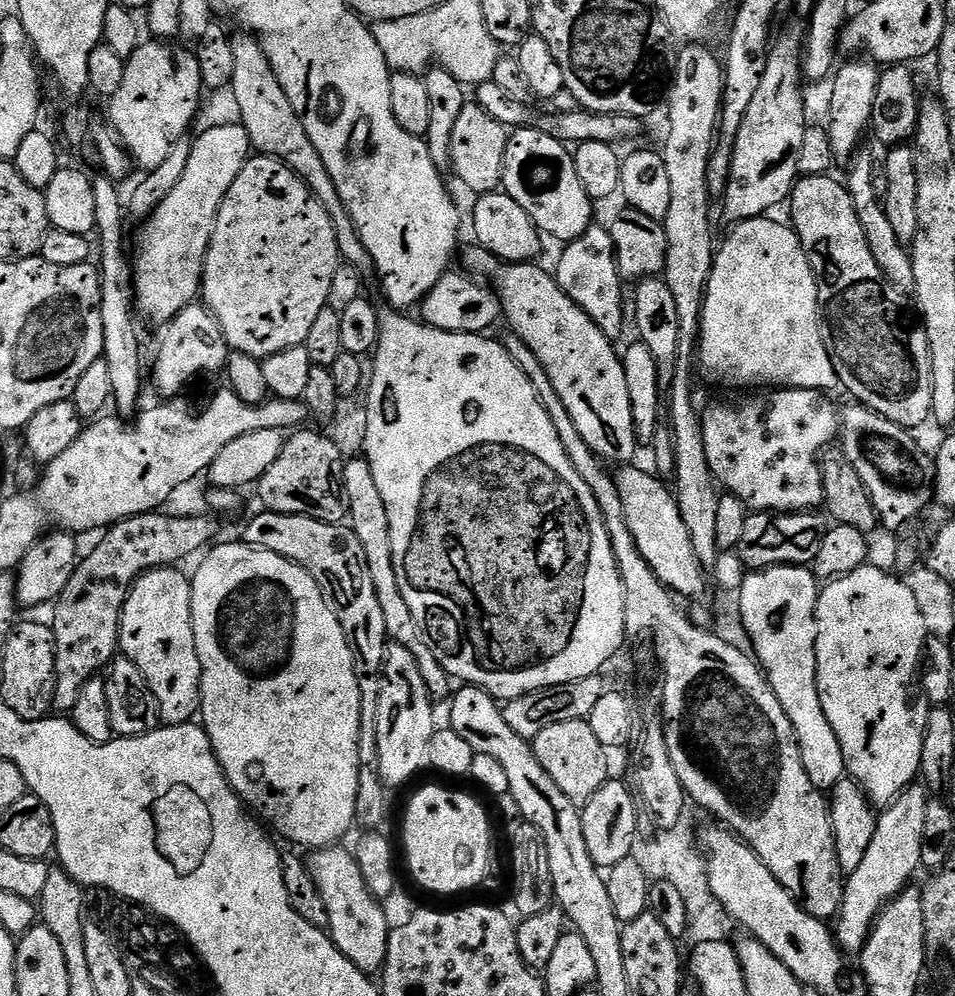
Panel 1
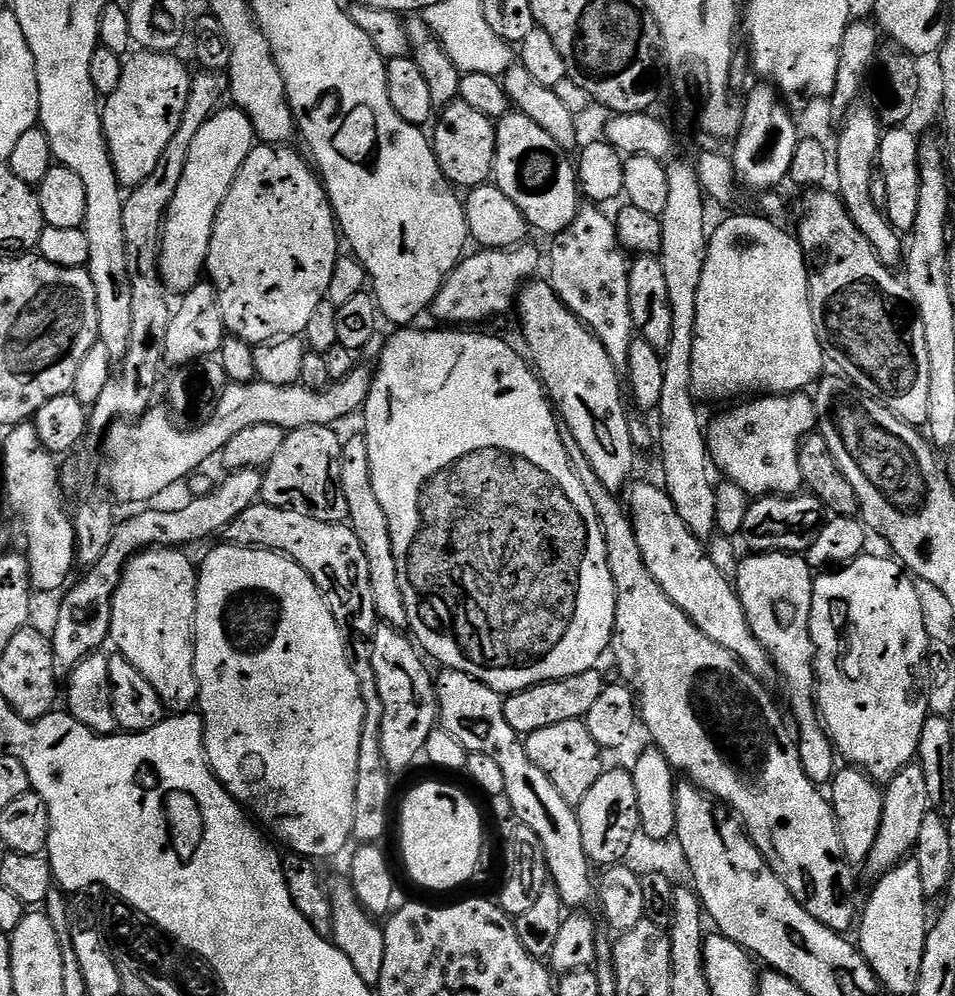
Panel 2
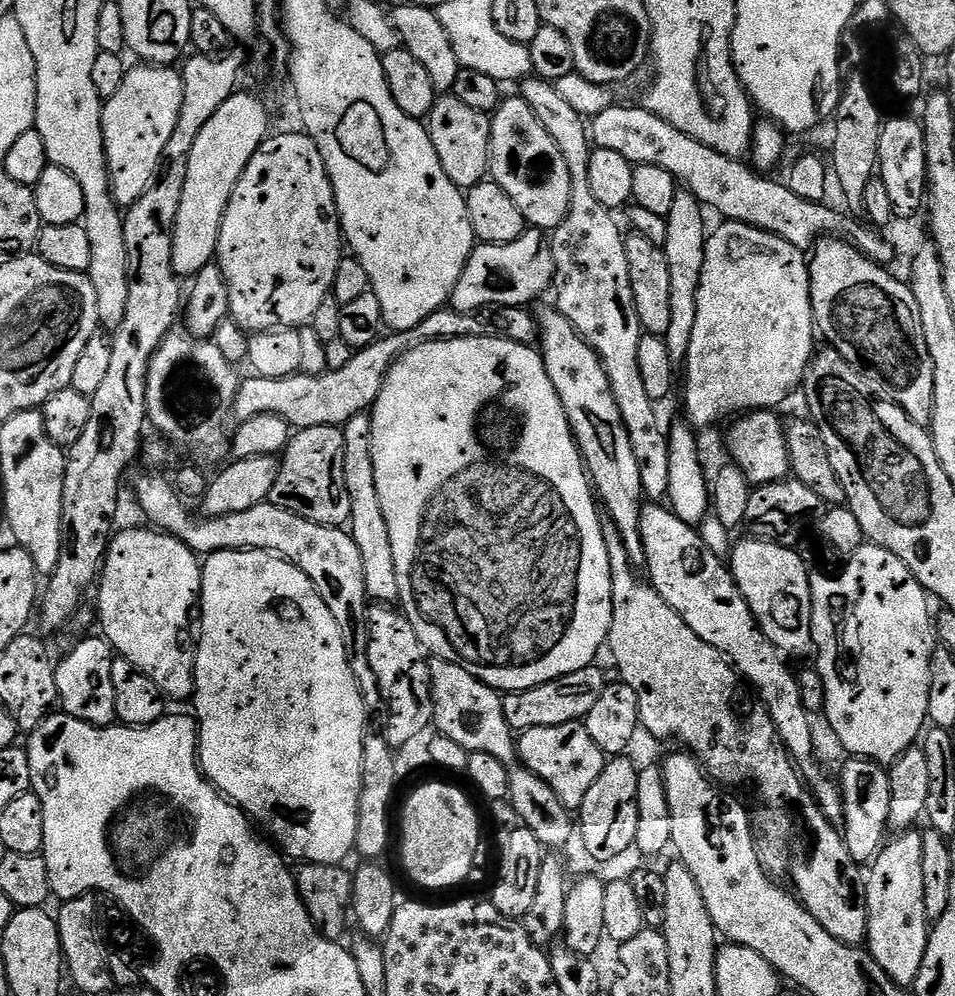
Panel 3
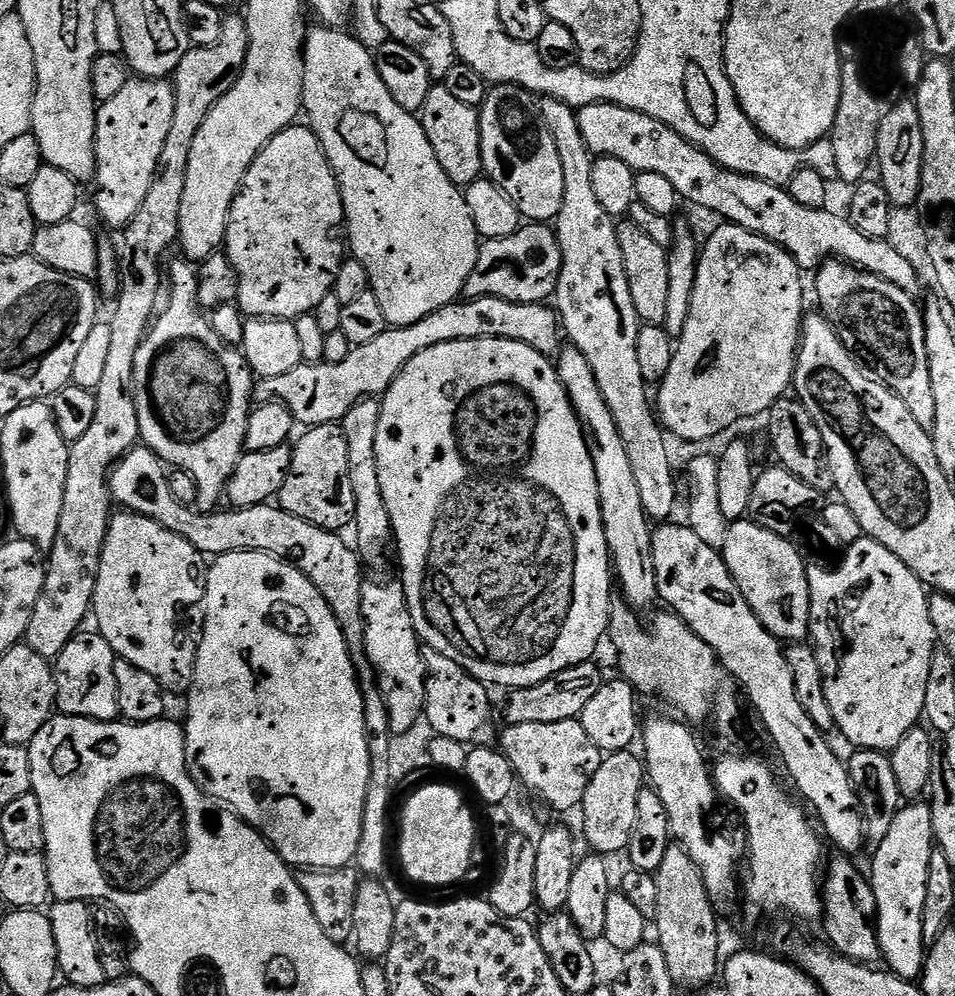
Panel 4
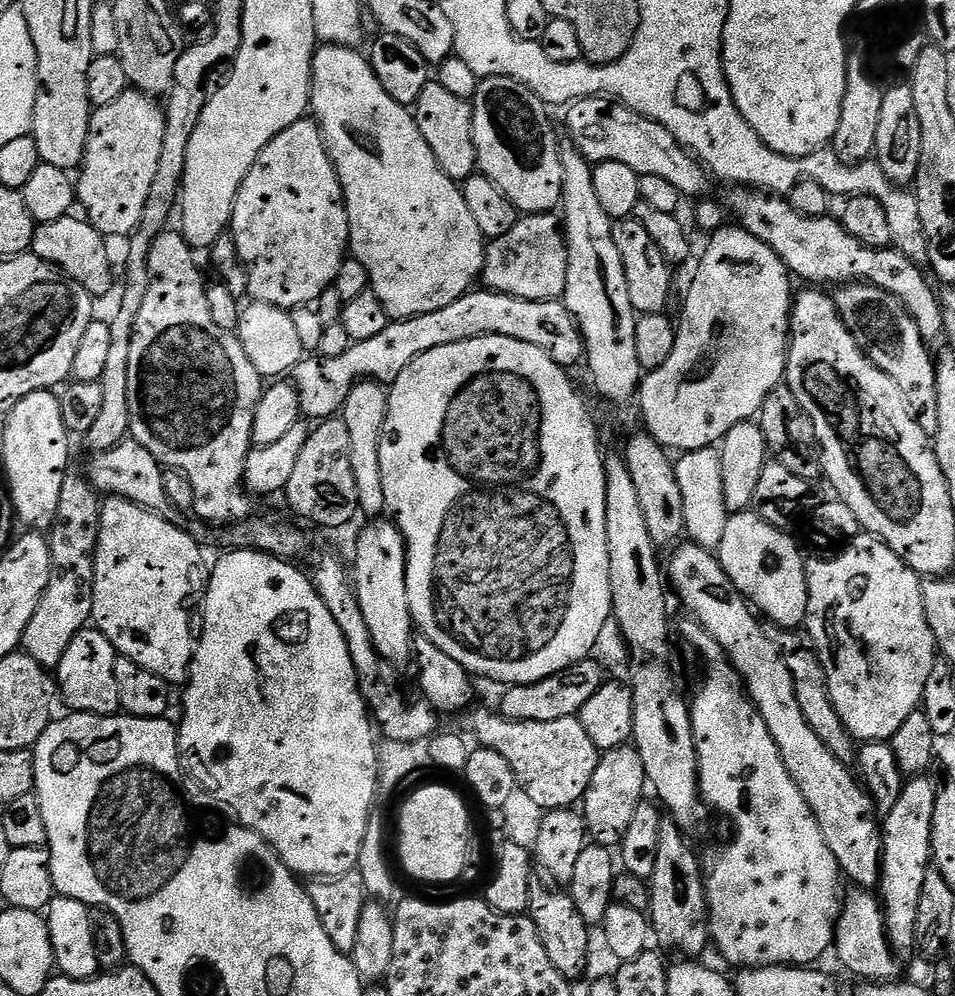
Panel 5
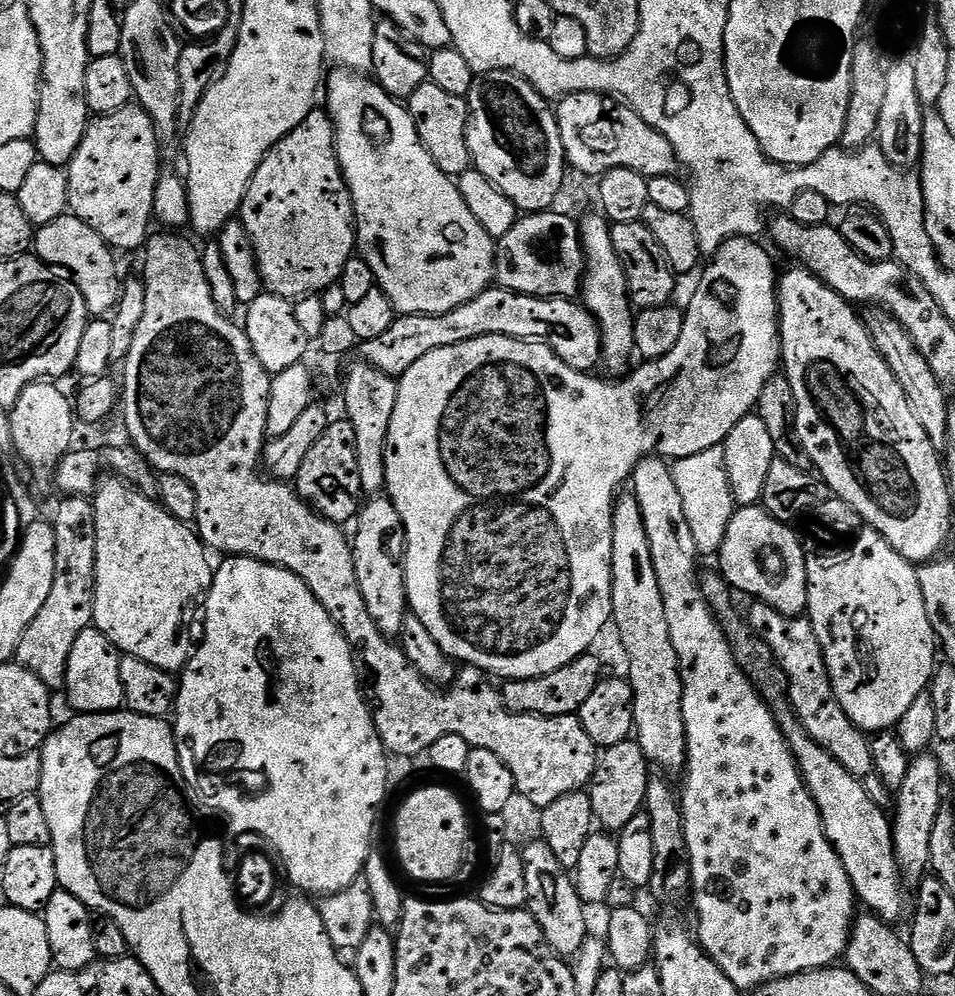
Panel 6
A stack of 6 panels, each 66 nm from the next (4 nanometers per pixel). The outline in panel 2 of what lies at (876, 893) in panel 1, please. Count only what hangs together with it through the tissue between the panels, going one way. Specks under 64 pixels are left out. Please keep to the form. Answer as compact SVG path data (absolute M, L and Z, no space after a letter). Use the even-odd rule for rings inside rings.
M913 762L898 770L898 774L894 774L887 781L883 793L882 826L878 830L878 842L874 842L874 850L870 850L867 858L867 863L873 864L880 874L887 872L889 868L895 868L915 849L918 834L922 830L922 818L926 818L930 811L926 794L926 774L919 763Z

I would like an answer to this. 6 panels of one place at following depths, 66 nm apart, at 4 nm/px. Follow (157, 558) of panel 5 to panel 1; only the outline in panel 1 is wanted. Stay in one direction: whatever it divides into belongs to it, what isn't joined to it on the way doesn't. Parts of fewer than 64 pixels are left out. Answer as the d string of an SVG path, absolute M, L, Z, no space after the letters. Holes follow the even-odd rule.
M176 566L152 568L132 584L120 615L119 651L150 682L165 725L186 724L197 719L200 710L202 666L194 642L192 625L192 582Z

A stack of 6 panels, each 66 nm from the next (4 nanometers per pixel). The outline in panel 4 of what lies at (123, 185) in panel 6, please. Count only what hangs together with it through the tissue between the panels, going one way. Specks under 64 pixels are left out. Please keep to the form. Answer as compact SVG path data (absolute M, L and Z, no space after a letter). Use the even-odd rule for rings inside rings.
M129 78L126 86L122 86L122 91L97 107L96 178L94 181L96 212L110 227L122 230L132 221L134 214L138 214L138 209L150 190L150 182L154 182L154 174L158 170L158 157L162 154L162 146L166 142L170 122L174 122L174 90L167 79Z

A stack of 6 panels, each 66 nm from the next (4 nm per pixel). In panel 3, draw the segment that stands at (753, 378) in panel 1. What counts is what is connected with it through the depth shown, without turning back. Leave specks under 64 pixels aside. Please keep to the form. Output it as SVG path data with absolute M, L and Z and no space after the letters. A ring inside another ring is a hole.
M737 220L721 223L716 233L707 237L704 245L704 265L702 266L702 282L698 286L698 318L694 322L694 334L690 337L688 357L682 365L682 376L688 381L684 384L684 412L687 423L693 429L708 428L727 416L735 417L737 413L747 414L753 410L776 410L779 404L799 389L804 382L804 375L814 359L812 336L814 337L814 321L812 319L812 299L810 298L810 278L808 277L809 257L801 249L795 248L790 242L778 238L761 228L749 224L739 224Z

